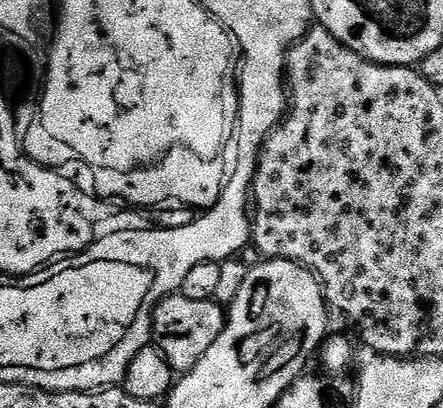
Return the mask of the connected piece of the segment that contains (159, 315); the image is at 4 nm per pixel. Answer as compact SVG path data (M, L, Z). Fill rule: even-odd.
M181 294L162 297L156 304L159 305L151 316L151 332L155 335L154 347L158 348L160 354L167 360L172 373L188 372L197 357L211 345L217 334L221 334L225 323L224 305L214 299L194 300Z

